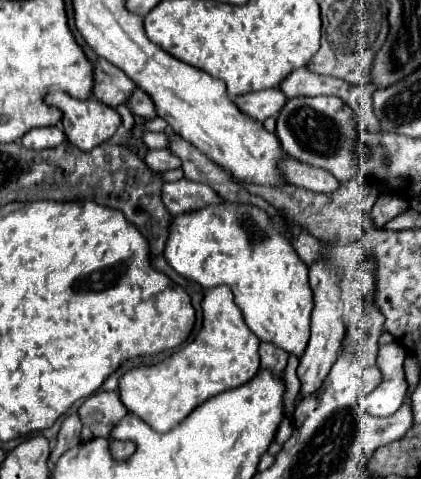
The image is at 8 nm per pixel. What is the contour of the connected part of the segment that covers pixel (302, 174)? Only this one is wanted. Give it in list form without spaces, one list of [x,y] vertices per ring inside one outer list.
[[[284,154],[284,158],[282,158],[280,172],[286,178],[286,182],[302,186],[302,188],[324,190],[324,192],[334,192],[338,188],[338,180],[332,174],[328,174],[326,170],[302,164],[302,162],[290,158],[288,154]]]

